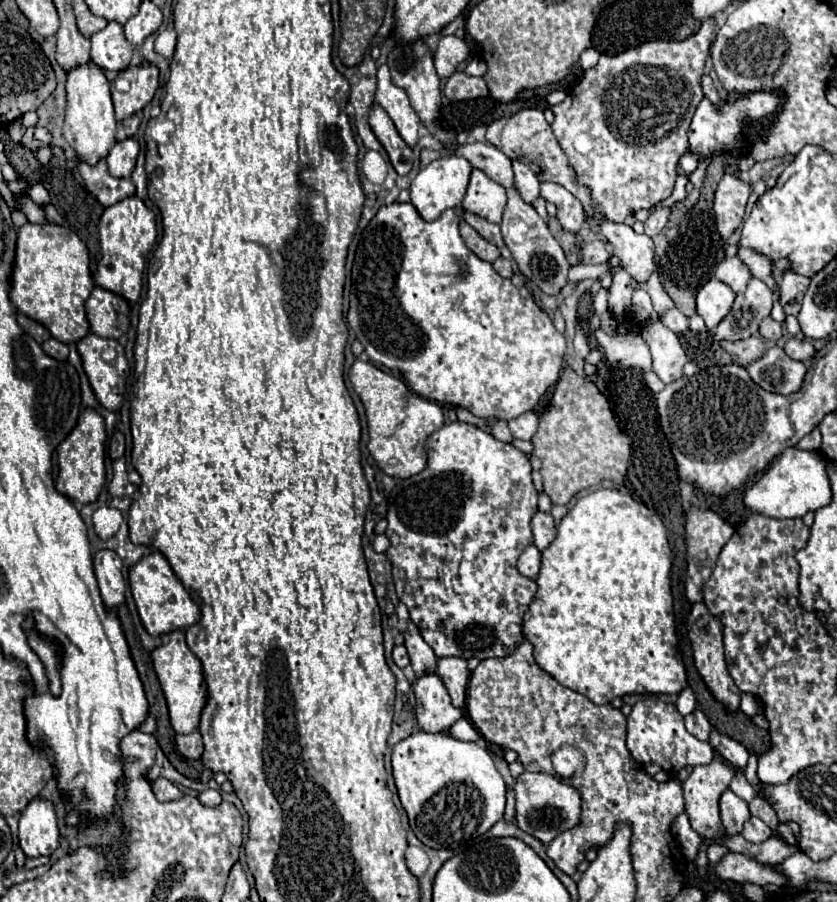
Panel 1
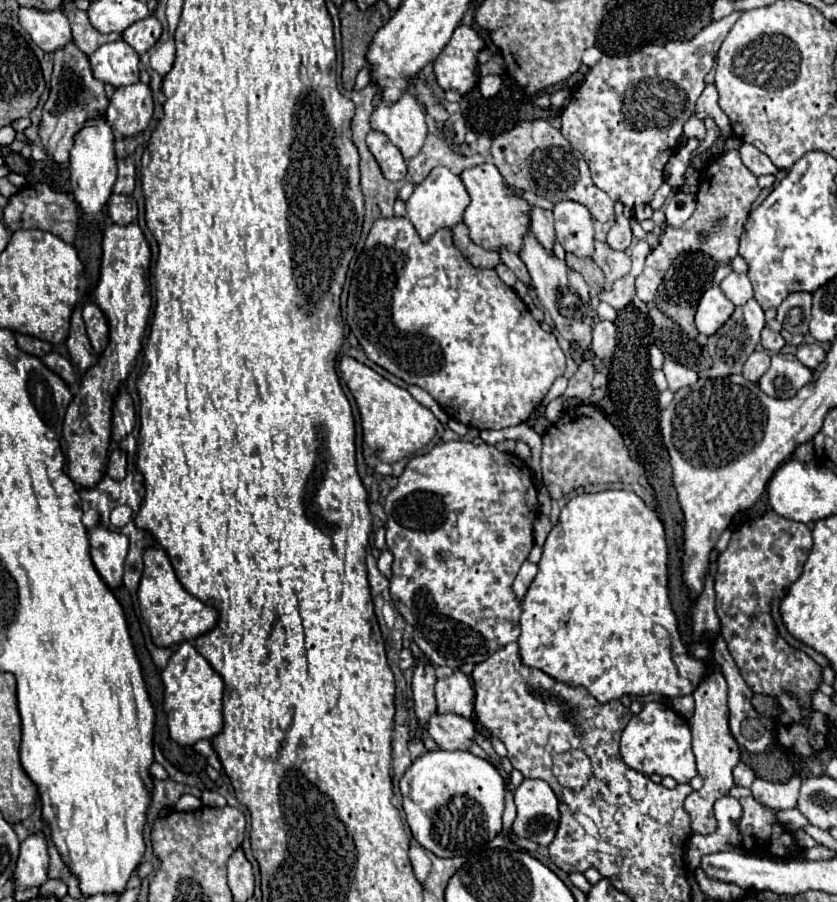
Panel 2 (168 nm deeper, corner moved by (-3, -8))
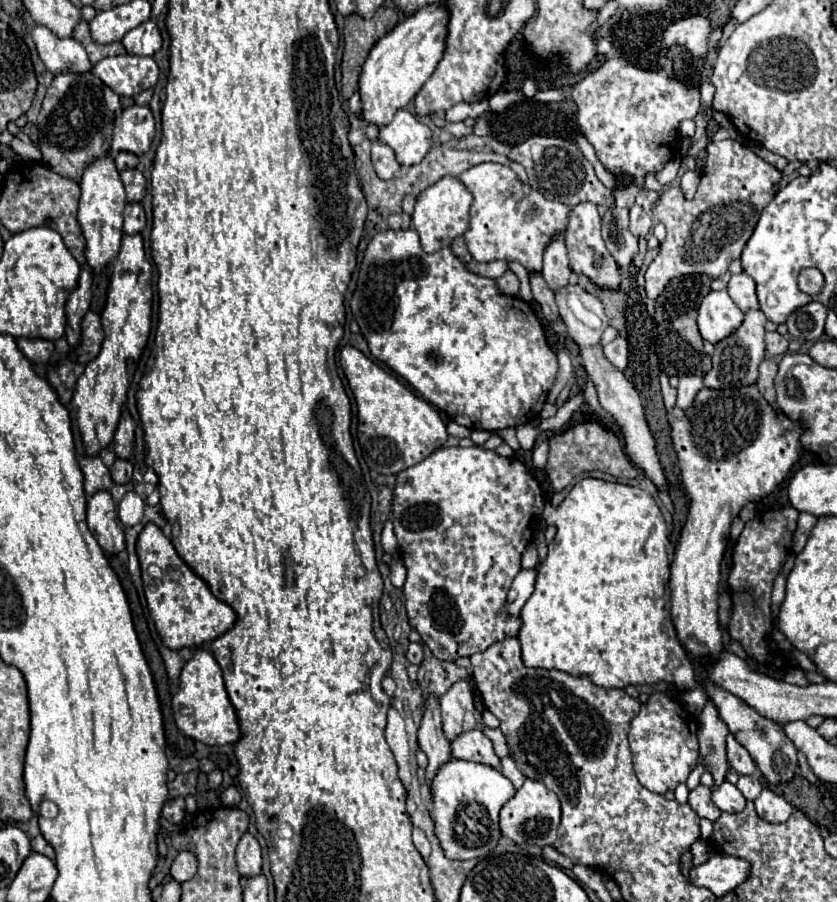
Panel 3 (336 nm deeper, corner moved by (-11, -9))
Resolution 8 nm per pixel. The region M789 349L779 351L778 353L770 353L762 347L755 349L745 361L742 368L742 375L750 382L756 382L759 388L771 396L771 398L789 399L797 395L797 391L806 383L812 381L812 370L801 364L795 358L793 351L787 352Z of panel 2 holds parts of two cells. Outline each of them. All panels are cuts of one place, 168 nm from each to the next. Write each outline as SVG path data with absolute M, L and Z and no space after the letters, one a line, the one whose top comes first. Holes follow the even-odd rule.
M762 347L755 349L743 365L743 377L750 382L758 383L759 378L768 370L770 355L771 353L768 352L768 350L764 350Z
M789 349L772 353L770 365L759 378L759 388L771 398L789 399L812 381L812 370L801 364Z

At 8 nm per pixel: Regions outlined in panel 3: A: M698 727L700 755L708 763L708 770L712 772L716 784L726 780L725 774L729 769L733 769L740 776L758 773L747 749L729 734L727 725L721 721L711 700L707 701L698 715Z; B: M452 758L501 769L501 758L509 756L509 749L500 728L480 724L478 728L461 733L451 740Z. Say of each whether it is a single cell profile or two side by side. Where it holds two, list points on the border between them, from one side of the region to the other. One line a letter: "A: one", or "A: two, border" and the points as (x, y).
A: two, border (728, 733), (725, 737), (725, 753), (726, 761), (730, 768)
B: two, border (479, 727), (492, 742), (494, 752), (500, 758)

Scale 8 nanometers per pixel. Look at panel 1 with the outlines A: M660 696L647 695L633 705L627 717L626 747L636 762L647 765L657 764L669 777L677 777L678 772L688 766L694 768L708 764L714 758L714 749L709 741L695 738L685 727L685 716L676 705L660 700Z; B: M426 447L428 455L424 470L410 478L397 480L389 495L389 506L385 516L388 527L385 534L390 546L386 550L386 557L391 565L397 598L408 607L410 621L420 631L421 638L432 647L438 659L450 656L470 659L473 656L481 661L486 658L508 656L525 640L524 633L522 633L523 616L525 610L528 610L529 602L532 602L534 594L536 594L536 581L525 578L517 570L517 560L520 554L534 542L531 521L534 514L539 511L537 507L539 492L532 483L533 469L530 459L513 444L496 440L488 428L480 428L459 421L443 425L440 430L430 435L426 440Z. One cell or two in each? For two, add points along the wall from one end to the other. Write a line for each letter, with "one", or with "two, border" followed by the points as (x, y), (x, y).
A: one
B: one

